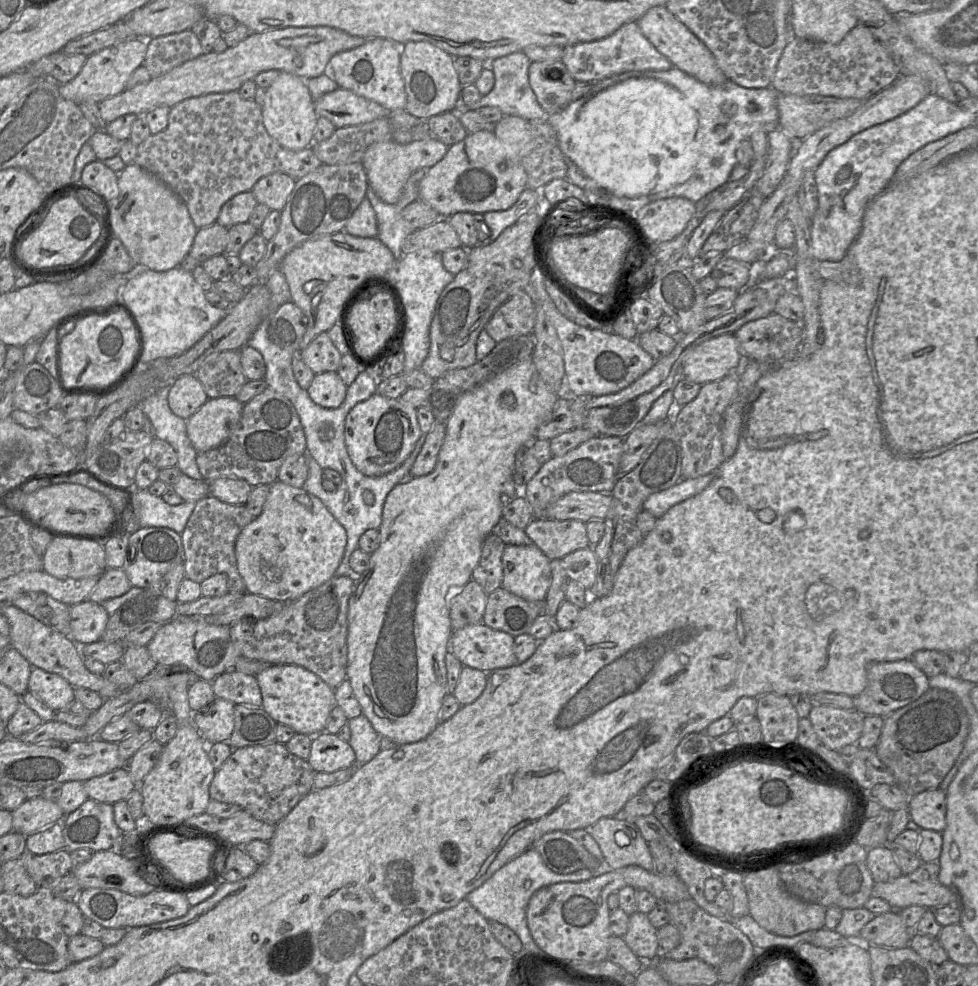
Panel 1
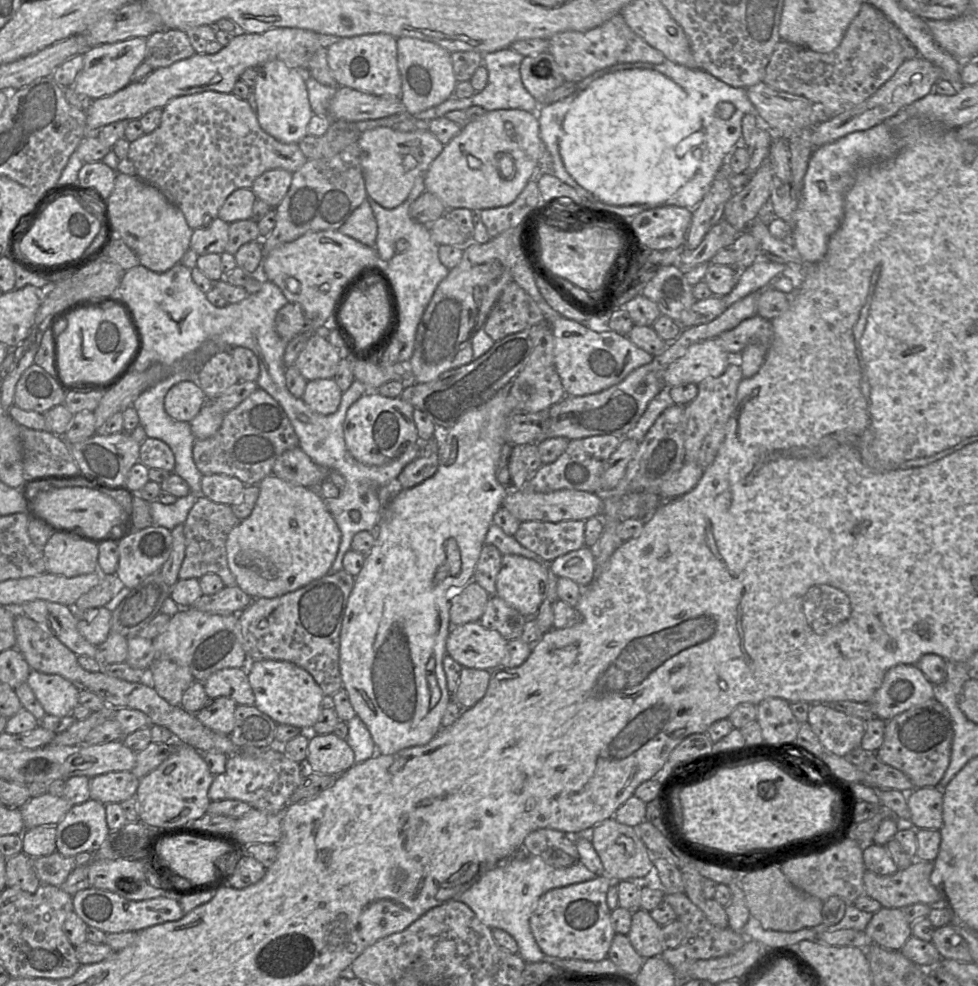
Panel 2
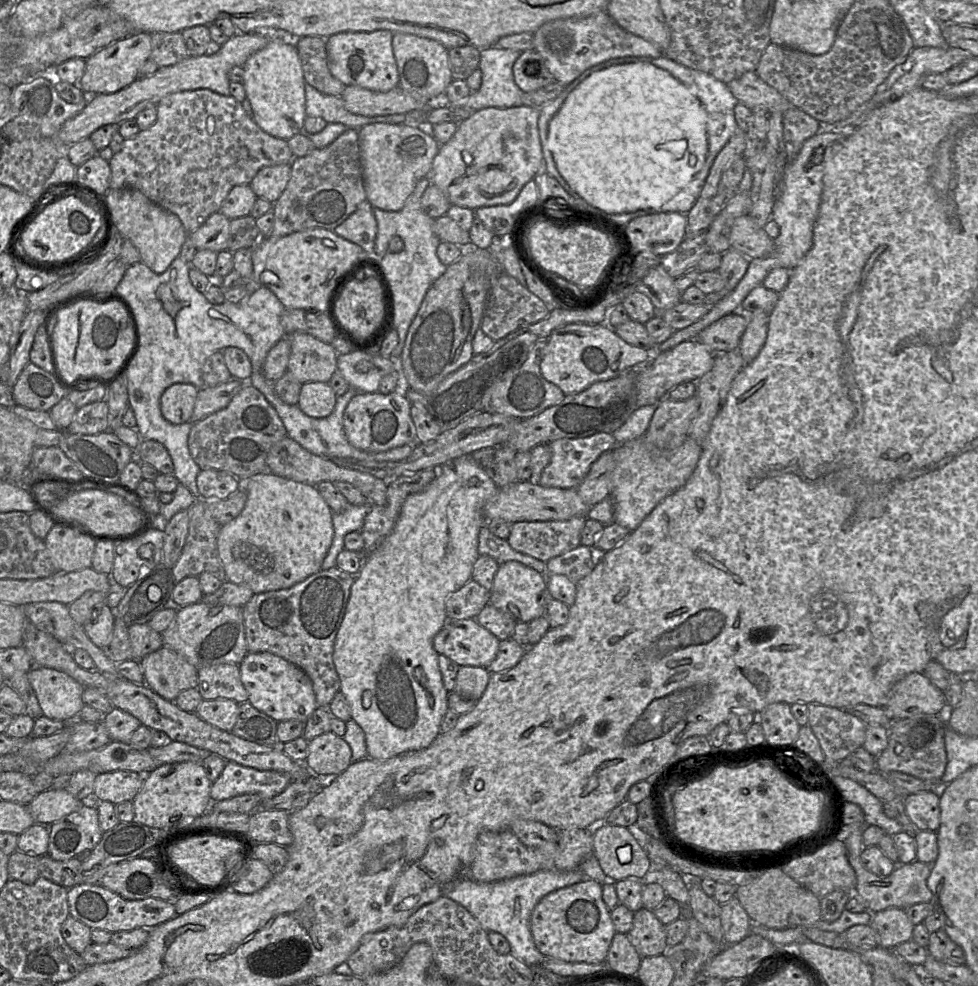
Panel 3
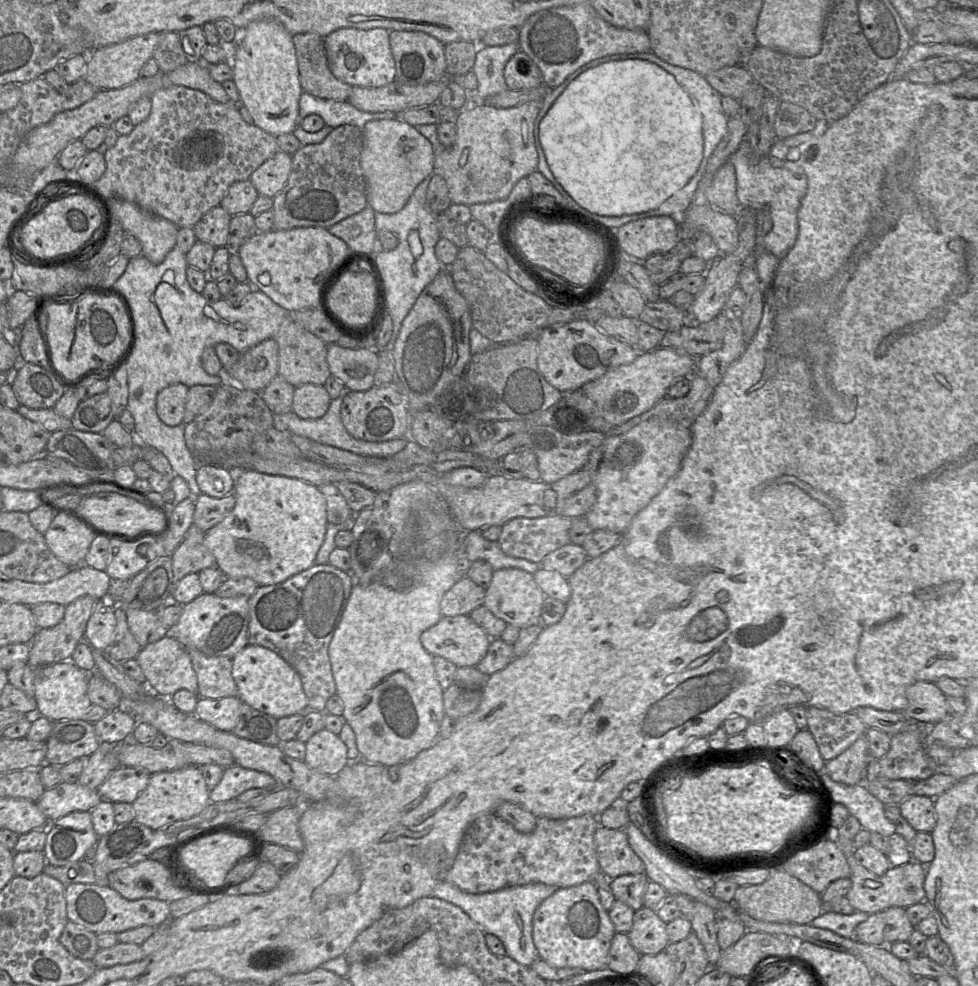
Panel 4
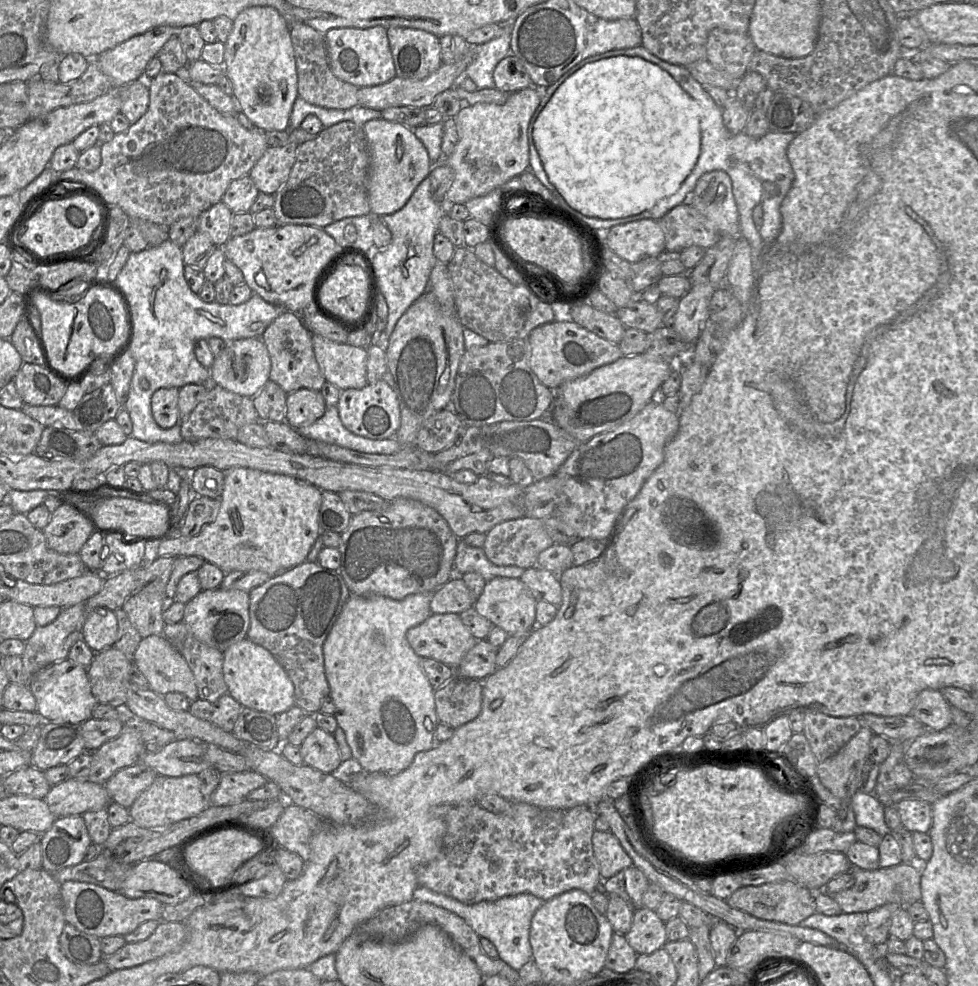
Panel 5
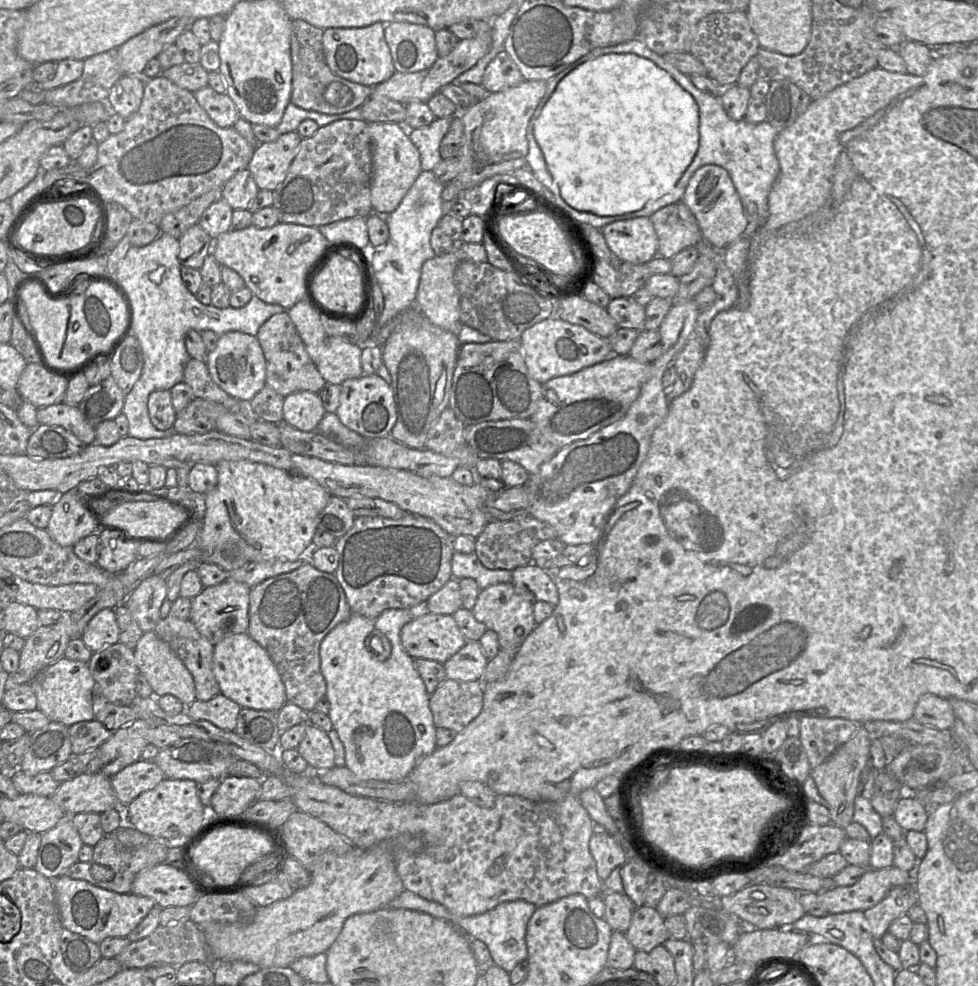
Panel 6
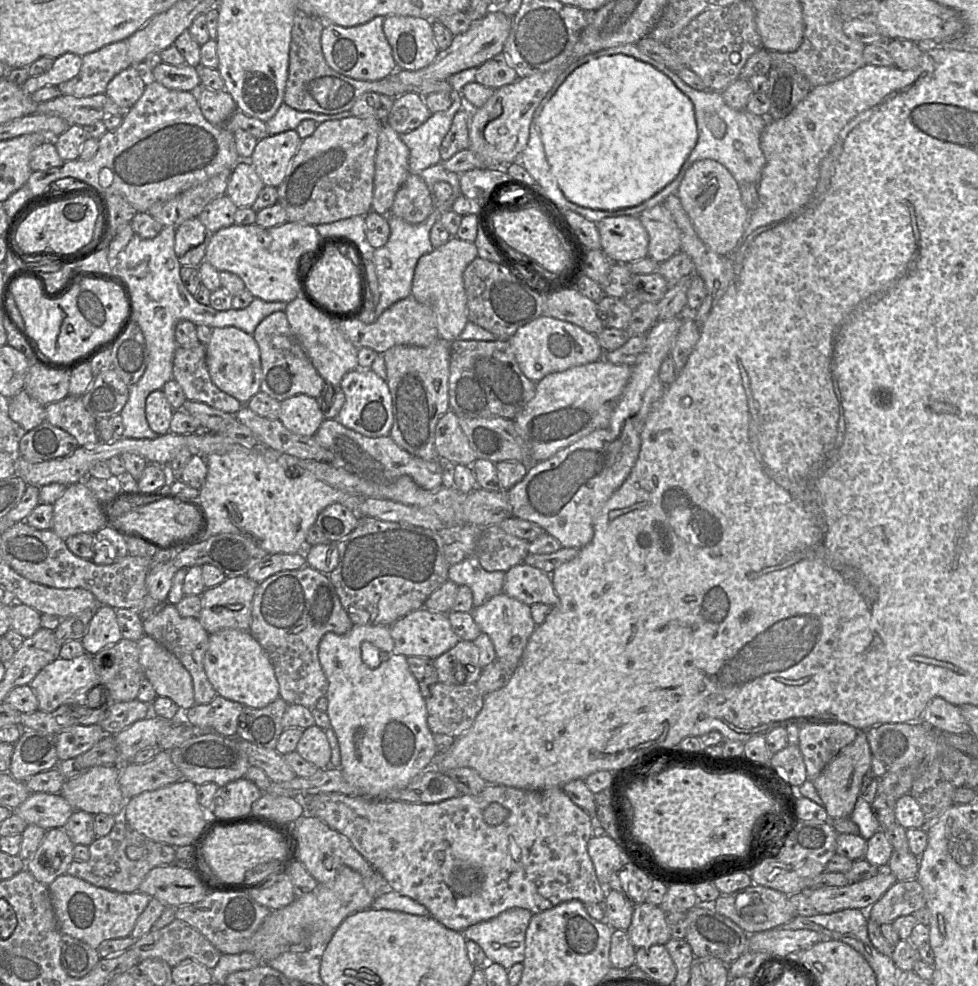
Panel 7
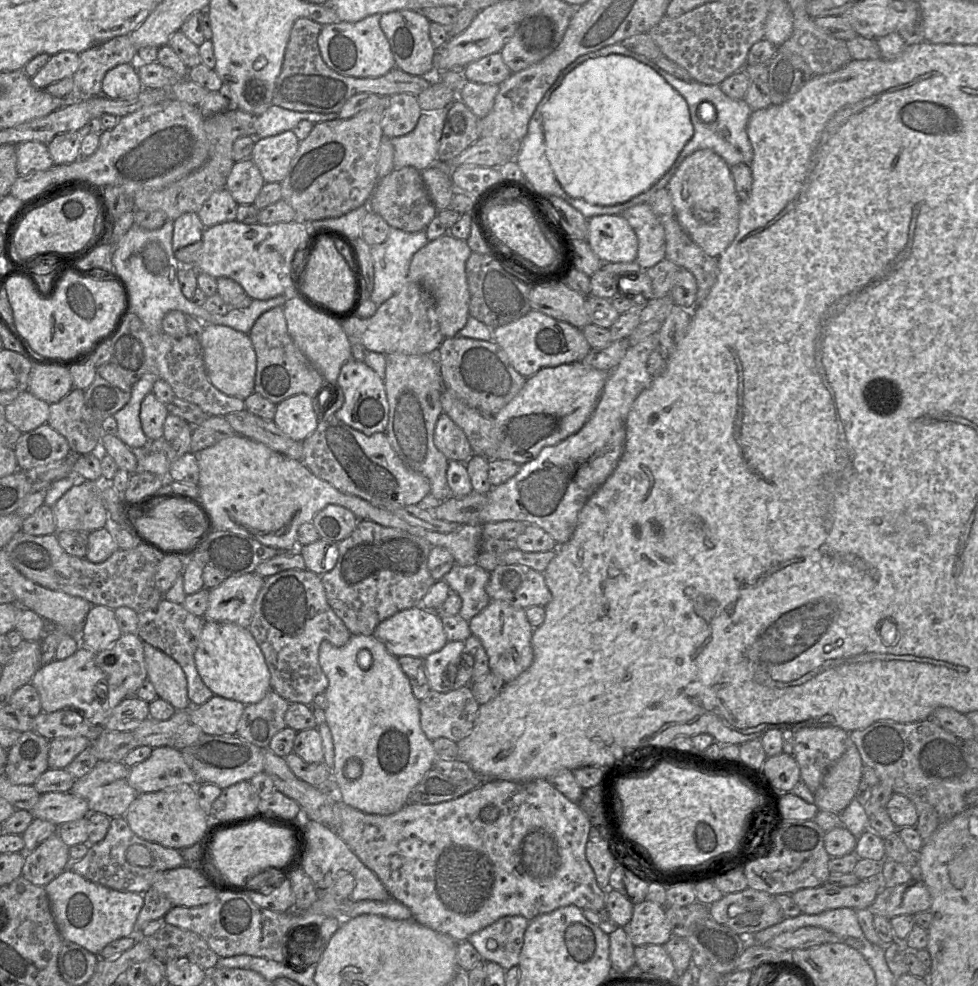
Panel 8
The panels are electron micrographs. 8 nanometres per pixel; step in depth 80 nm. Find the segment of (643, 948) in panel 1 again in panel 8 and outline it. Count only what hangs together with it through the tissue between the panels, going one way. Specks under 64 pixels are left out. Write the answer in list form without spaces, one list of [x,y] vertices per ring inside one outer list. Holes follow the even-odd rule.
[[[647,899],[633,905],[632,918],[622,928],[634,947],[664,945],[672,937],[665,907]]]

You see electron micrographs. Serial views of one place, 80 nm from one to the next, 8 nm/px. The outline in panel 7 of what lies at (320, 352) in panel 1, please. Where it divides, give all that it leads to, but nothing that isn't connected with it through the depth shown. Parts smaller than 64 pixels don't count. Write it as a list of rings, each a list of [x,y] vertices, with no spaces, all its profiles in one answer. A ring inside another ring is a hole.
[[[285,311],[274,312],[264,318],[256,327],[253,337],[260,350],[262,369],[260,391],[279,402],[297,394],[319,397],[326,382],[293,334]]]

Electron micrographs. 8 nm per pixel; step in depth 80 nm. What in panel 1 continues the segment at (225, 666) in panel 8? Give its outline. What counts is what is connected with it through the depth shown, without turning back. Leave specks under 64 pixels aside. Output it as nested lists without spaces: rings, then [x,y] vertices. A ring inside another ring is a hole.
[[[269,665],[256,675],[262,695],[262,708],[277,722],[290,726],[298,734],[310,737],[326,732],[329,714],[335,706],[335,689],[315,673],[298,665]]]

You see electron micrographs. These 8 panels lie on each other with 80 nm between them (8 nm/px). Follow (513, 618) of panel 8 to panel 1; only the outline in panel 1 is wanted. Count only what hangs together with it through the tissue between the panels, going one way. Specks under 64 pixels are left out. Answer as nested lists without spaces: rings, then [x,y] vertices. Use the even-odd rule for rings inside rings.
[[[506,545],[502,588],[528,601],[544,600],[551,585],[550,561],[535,545]]]

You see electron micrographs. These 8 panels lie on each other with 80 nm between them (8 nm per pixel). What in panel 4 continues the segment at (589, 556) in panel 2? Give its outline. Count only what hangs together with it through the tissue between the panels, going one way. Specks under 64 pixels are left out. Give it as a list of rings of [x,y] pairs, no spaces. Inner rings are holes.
[[[568,544],[547,554],[542,562],[541,568],[556,570],[564,577],[571,576],[588,559],[581,545]]]

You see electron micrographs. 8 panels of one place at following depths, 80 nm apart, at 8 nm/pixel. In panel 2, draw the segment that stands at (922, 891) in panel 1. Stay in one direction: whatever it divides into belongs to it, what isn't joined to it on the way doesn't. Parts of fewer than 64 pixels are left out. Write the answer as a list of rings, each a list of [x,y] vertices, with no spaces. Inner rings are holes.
[[[914,860],[905,869],[899,869],[892,875],[879,875],[866,870],[863,875],[865,895],[878,901],[884,908],[905,908],[906,906],[923,903],[931,907],[941,904],[940,892],[930,883],[930,875],[934,865],[931,861]]]

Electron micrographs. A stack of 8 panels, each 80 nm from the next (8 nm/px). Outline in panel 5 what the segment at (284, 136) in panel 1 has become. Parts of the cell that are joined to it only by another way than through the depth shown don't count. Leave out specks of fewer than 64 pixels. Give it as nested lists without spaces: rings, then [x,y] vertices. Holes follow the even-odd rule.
[[[271,6],[248,7],[233,20],[232,29],[224,47],[224,74],[232,84],[232,97],[239,111],[242,111],[255,128],[261,131],[288,130],[292,107],[298,97],[298,76],[290,25],[286,19]]]

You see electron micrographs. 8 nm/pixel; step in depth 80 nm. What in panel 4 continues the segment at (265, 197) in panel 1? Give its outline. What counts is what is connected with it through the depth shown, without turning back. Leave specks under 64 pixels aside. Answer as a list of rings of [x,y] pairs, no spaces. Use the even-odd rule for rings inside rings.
[[[277,152],[259,166],[250,176],[250,181],[259,195],[273,198],[285,186],[292,164],[292,156]]]

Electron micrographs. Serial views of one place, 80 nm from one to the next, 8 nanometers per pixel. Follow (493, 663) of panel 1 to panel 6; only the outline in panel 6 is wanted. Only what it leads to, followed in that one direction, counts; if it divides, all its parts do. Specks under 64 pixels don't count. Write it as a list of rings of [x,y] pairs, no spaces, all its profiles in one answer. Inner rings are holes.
[[[422,612],[400,631],[401,643],[413,658],[445,663],[467,640],[452,615]]]

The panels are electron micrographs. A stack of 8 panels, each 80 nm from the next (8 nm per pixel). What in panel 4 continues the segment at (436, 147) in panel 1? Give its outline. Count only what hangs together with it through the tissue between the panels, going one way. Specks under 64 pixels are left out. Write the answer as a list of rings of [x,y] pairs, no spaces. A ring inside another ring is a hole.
[[[399,119],[373,120],[362,131],[360,166],[367,203],[374,212],[392,214],[404,208],[415,188],[434,172],[435,149],[416,127]]]

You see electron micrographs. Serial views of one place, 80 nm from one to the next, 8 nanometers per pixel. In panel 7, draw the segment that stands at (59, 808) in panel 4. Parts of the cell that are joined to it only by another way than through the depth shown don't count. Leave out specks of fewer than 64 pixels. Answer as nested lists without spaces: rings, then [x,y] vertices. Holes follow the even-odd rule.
[[[119,765],[94,766],[79,776],[66,780],[60,795],[74,810],[91,815],[121,817],[127,799],[121,791],[119,776]]]

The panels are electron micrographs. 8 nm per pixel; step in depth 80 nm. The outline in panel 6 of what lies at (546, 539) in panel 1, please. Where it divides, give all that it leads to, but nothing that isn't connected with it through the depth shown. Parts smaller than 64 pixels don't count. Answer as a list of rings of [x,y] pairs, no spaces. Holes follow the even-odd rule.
[[[515,520],[491,521],[476,538],[475,554],[488,569],[514,569],[532,563],[532,550],[539,542],[532,530],[521,527]]]

